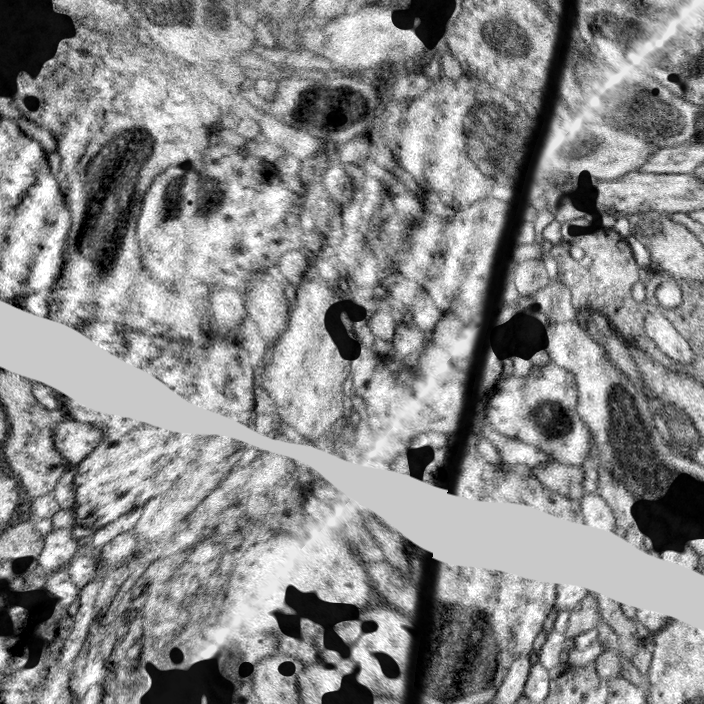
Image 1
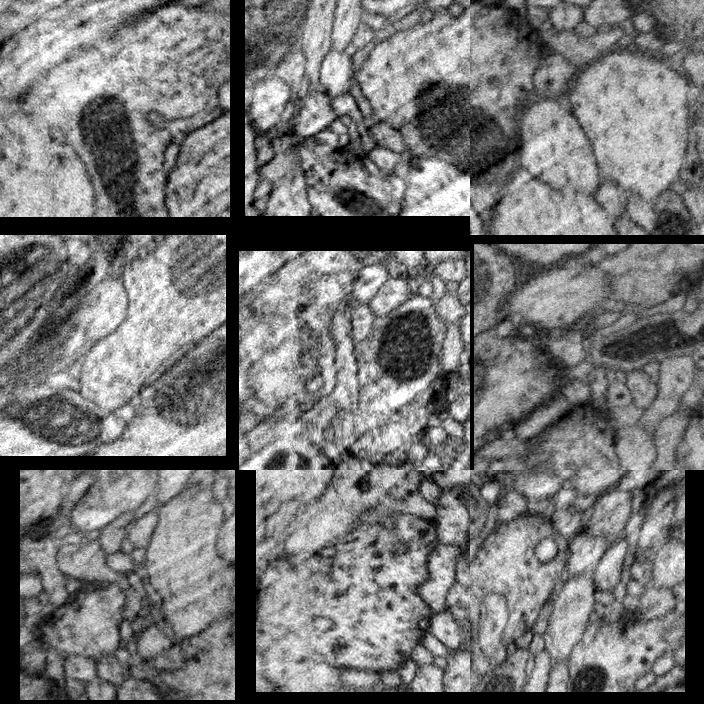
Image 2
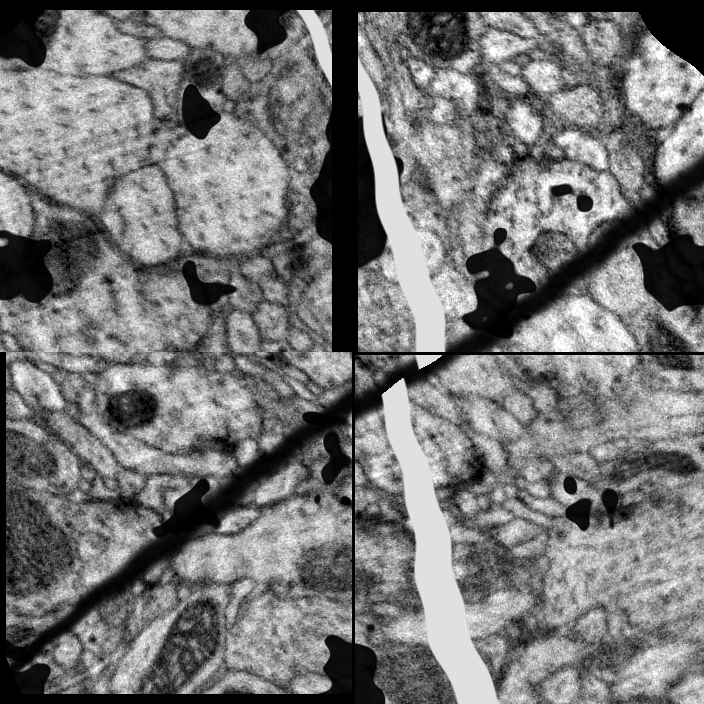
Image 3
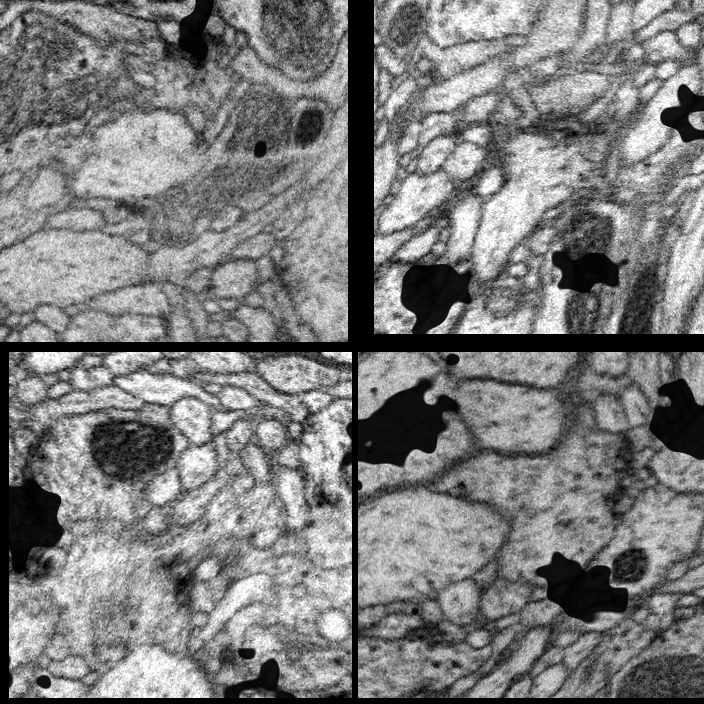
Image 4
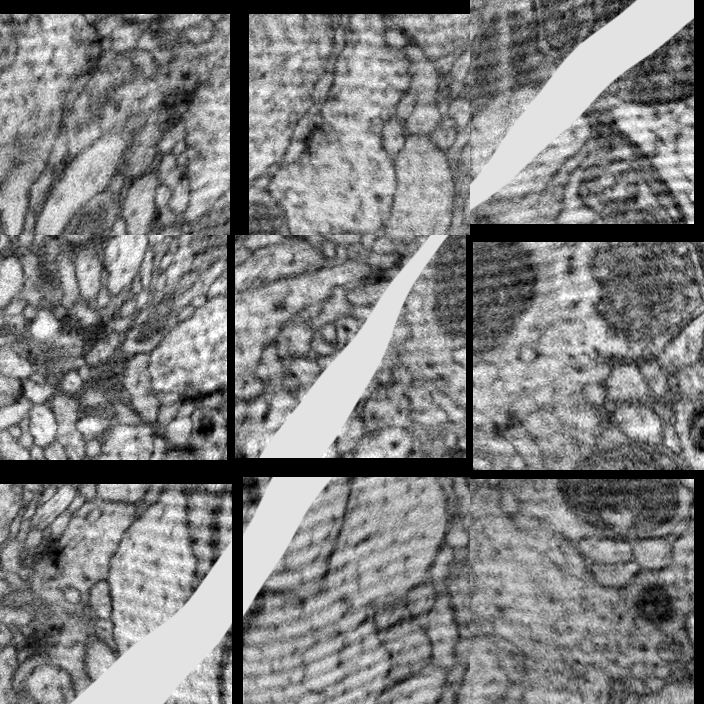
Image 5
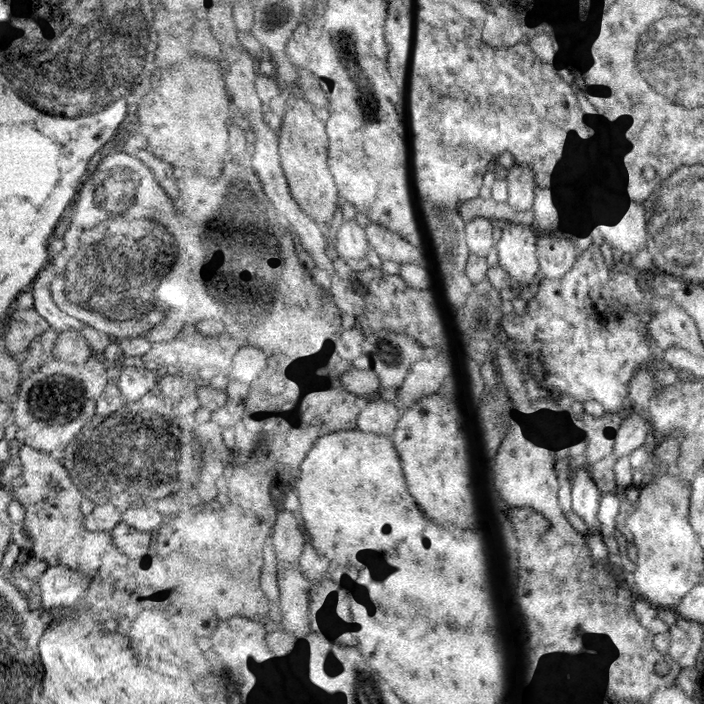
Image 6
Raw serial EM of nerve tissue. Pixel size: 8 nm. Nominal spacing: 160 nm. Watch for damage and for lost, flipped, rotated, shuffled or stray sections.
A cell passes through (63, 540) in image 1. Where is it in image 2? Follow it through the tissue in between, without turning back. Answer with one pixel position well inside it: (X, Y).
(428, 683)

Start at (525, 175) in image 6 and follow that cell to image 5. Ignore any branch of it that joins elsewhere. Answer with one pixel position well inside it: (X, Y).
(137, 199)

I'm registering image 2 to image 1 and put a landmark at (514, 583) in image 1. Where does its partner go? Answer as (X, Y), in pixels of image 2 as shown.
(398, 68)

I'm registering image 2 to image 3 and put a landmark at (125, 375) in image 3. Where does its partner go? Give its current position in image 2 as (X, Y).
(395, 7)

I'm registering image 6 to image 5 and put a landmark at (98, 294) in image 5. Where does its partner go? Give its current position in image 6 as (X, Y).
(549, 307)

